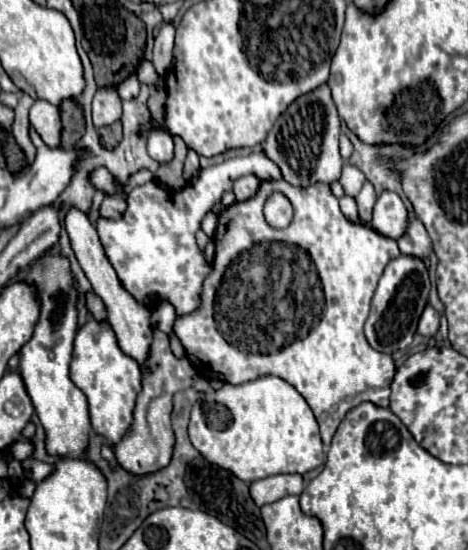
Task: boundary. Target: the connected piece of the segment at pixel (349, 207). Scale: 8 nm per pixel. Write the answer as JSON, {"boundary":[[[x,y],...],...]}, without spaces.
{"boundary":[[[342,195],[342,197],[340,197],[340,209],[342,209],[342,213],[344,213],[350,221],[354,221],[354,223],[360,221],[360,219],[358,219],[358,209],[356,209],[356,203],[354,203],[352,197]]]}

